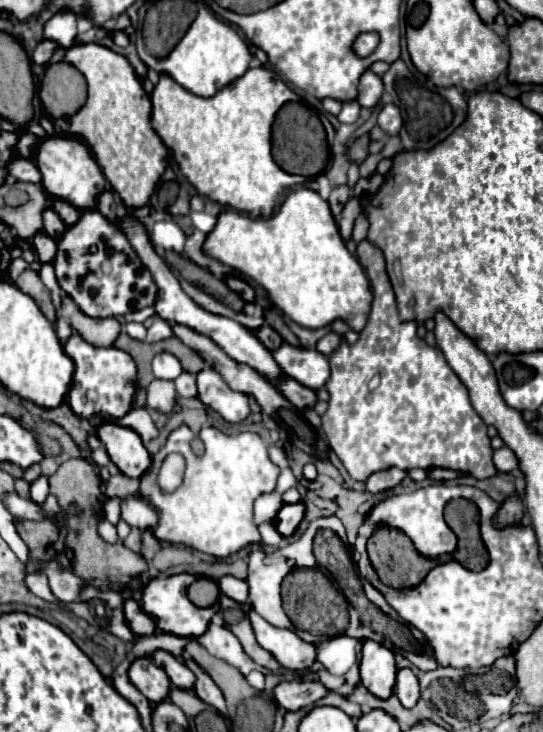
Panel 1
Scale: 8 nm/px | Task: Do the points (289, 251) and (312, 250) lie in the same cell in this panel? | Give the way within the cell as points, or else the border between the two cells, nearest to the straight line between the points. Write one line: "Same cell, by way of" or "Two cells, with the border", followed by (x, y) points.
Same cell, by way of (300, 250)

